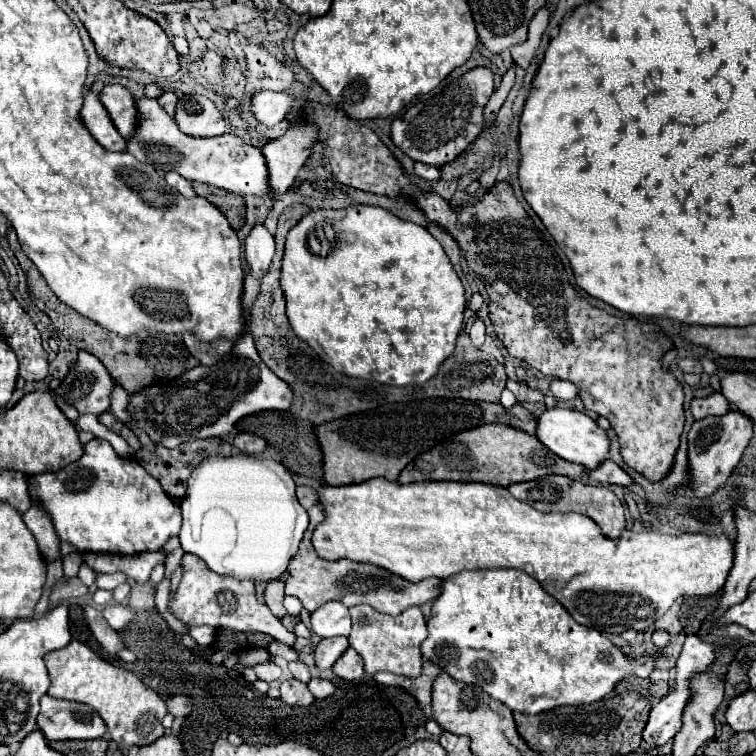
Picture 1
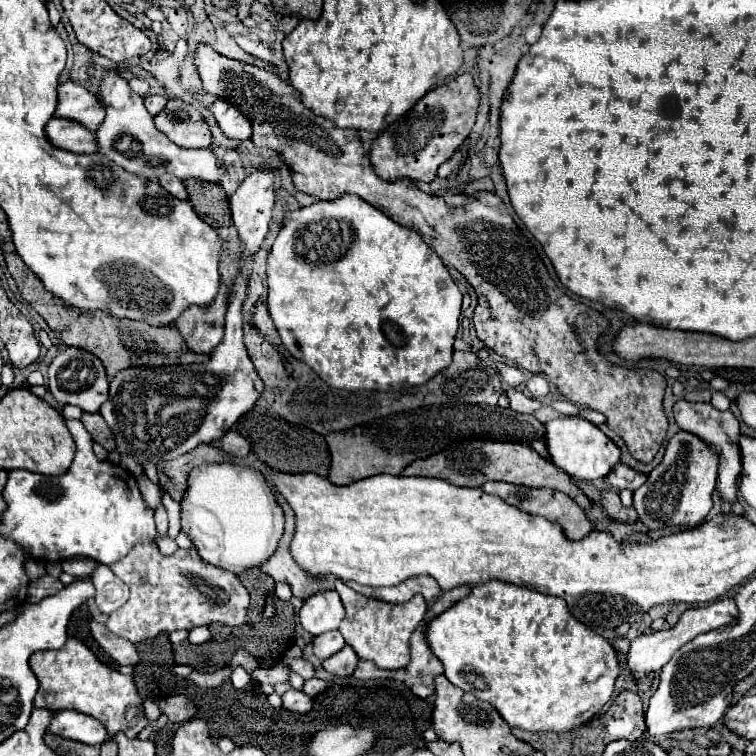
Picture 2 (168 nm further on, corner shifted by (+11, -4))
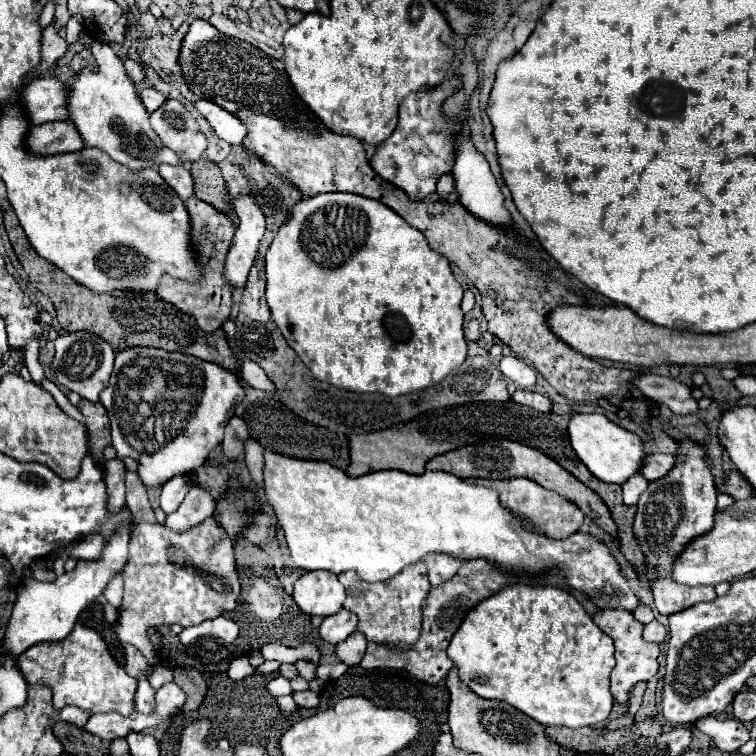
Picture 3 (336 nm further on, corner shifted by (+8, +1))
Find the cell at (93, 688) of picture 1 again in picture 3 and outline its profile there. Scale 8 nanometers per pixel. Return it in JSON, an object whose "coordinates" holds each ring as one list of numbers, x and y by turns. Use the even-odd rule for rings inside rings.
{"coordinates":[[75,624,73,632,65,640,35,644,15,660,29,684,51,688,55,708,77,706,91,714,121,712,123,716,135,712,137,680,113,660,103,638,87,626]]}

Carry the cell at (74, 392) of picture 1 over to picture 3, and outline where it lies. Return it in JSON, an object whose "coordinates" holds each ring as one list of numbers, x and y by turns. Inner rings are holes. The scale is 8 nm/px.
{"coordinates":[[67,332,67,334,57,336,55,340,55,356,53,356,51,368,55,374,55,382,63,390,77,392,81,398,89,402,99,402,99,394,109,384,113,360,115,360,113,348,99,336,91,332]]}

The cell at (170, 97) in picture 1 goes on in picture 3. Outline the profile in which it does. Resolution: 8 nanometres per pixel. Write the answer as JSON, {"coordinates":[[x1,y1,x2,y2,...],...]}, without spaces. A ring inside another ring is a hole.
{"coordinates":[[145,88,145,90,141,90,141,100,143,100,147,112,155,112,167,100,167,96,157,92,155,88]]}

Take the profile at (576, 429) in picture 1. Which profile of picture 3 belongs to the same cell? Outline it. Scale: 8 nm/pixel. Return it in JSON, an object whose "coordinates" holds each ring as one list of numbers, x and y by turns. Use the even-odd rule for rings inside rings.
{"coordinates":[[575,414,569,420,569,440,571,446,577,454,577,458,589,468,589,472,599,478,601,482,613,482,613,484,623,484,629,476,637,474,643,462,643,440,633,434,623,430,621,426,613,424,607,416,603,414]]}

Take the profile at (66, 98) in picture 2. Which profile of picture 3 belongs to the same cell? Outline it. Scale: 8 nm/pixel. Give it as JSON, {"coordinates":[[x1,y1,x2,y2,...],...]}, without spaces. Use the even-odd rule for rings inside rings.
{"coordinates":[[55,76,35,78,21,90,23,106,29,112,31,124,69,120,69,88]]}

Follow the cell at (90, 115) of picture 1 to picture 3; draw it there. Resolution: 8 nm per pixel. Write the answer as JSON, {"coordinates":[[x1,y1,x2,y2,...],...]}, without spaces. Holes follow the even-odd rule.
{"coordinates":[[71,120,65,122,47,122,29,128,27,148,35,154,63,154,77,152,85,148,81,134,77,132]]}

